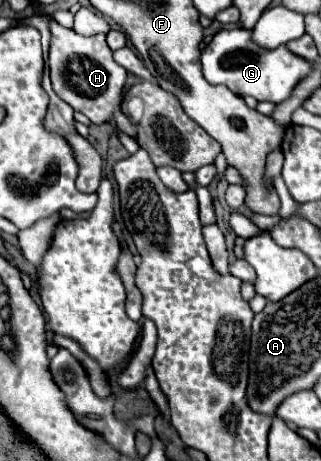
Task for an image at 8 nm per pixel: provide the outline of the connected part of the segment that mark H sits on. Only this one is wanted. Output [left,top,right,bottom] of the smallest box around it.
[49,20,135,138]

